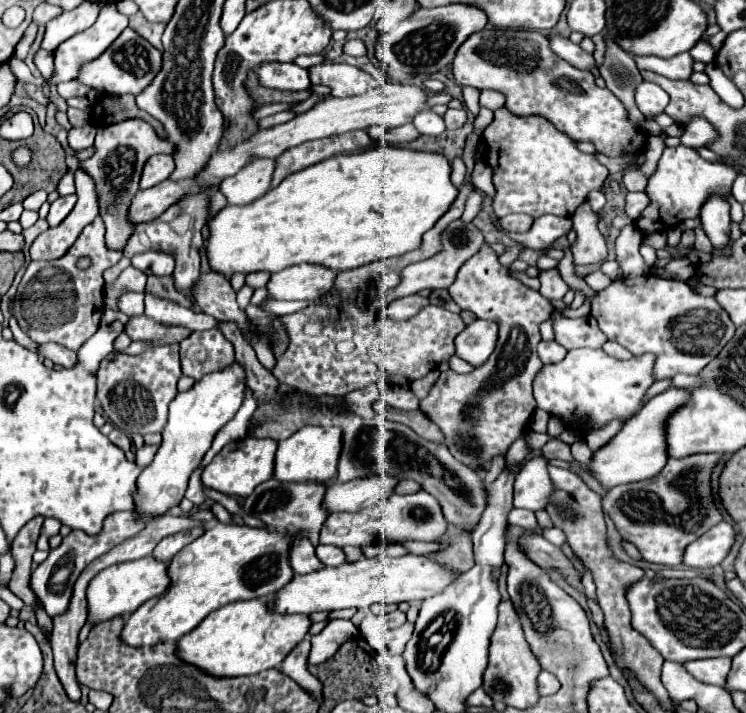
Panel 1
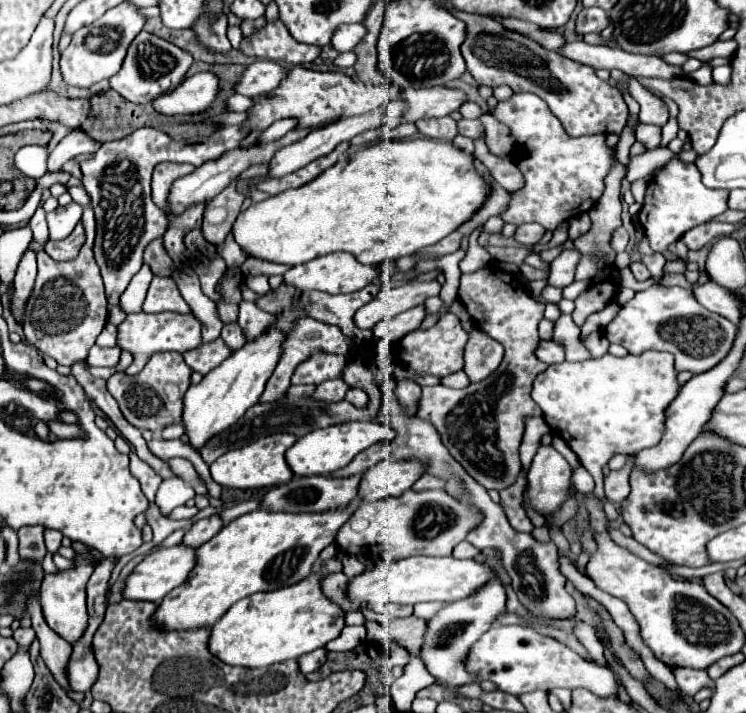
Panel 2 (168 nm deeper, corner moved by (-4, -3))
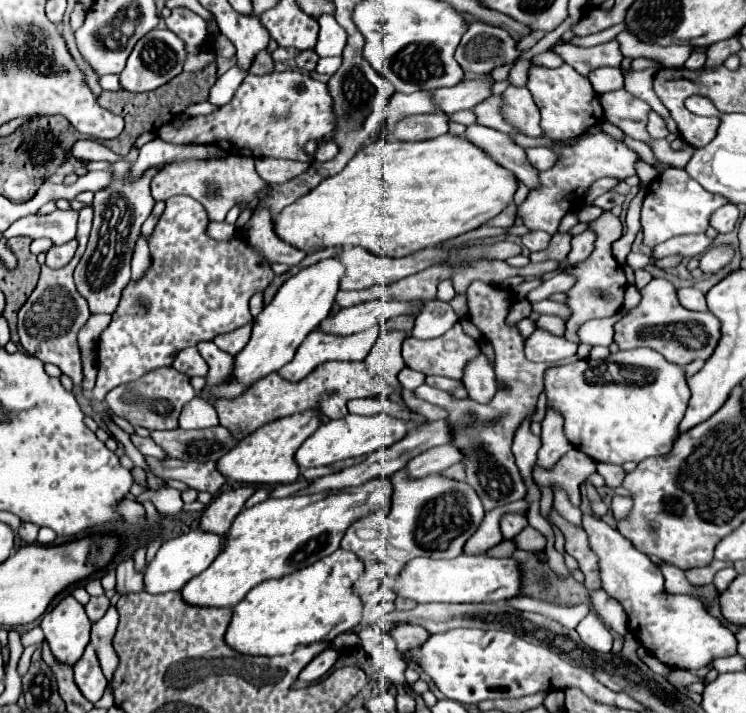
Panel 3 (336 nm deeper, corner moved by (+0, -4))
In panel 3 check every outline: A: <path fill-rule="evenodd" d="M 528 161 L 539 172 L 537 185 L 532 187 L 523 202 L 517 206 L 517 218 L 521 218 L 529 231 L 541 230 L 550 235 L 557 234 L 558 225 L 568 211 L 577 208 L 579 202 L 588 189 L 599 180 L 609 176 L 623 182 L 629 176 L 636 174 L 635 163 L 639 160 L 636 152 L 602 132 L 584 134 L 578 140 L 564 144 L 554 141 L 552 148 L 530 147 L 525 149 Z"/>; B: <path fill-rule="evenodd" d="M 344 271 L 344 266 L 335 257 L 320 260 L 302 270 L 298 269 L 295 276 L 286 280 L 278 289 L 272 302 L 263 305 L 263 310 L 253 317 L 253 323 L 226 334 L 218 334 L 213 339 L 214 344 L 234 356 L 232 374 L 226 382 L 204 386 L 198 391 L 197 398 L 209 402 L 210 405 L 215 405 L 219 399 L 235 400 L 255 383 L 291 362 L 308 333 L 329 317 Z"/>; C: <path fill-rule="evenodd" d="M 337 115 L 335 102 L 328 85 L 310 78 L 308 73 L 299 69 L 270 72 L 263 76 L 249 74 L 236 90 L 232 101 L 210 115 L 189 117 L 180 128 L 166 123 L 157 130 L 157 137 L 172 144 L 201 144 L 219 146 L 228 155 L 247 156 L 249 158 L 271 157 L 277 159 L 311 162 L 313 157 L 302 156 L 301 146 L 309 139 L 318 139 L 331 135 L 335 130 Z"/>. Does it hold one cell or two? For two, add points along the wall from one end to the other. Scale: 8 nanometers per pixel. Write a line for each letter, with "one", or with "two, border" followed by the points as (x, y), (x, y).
A: two, border (548, 149), (555, 155), (556, 159), (549, 167), (539, 171)
B: two, border (253, 323), (248, 341), (234, 356)
C: one

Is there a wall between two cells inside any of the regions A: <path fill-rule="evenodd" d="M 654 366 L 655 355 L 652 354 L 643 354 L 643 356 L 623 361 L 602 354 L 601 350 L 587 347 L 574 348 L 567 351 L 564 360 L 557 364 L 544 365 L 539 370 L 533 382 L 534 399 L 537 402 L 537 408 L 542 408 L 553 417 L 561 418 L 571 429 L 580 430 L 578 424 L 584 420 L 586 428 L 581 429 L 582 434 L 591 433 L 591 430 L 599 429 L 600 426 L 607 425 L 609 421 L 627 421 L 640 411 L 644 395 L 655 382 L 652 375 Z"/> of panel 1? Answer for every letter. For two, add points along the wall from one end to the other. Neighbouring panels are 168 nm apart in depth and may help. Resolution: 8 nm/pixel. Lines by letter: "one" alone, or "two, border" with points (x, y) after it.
A: one

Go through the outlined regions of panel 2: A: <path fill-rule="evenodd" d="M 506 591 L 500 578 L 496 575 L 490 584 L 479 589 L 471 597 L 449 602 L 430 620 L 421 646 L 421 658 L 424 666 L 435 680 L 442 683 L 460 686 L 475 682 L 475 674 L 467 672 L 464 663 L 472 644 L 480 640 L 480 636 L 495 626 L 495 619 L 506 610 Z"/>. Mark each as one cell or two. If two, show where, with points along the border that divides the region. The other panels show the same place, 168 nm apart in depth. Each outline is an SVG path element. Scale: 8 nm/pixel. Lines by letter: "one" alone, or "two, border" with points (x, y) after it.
A: one

